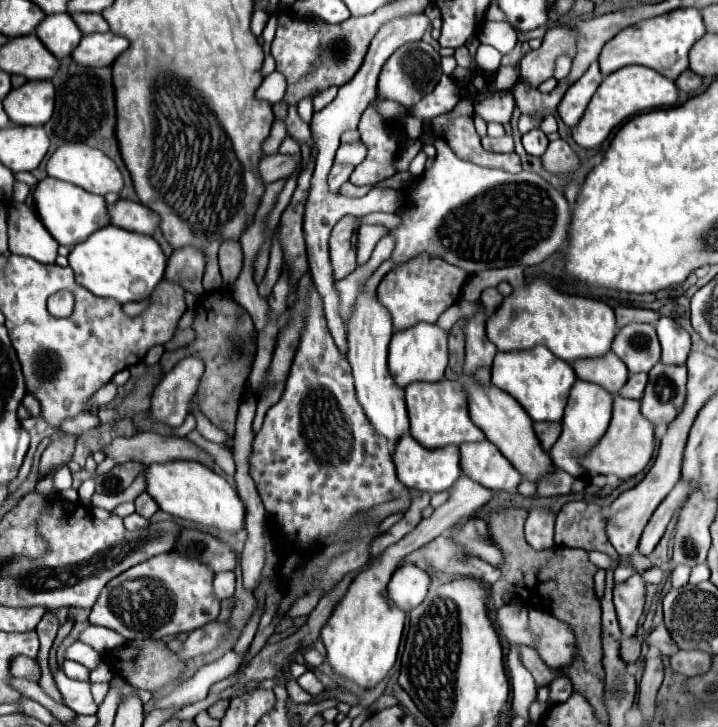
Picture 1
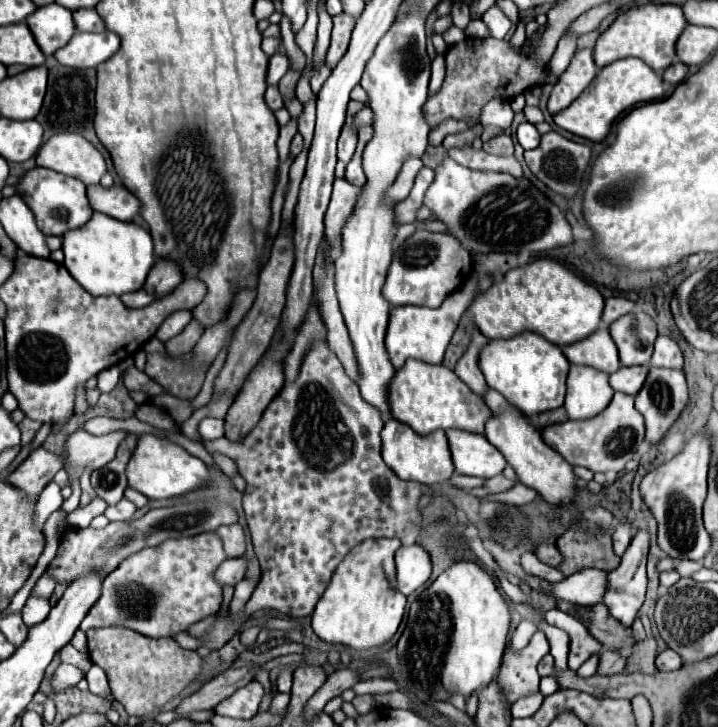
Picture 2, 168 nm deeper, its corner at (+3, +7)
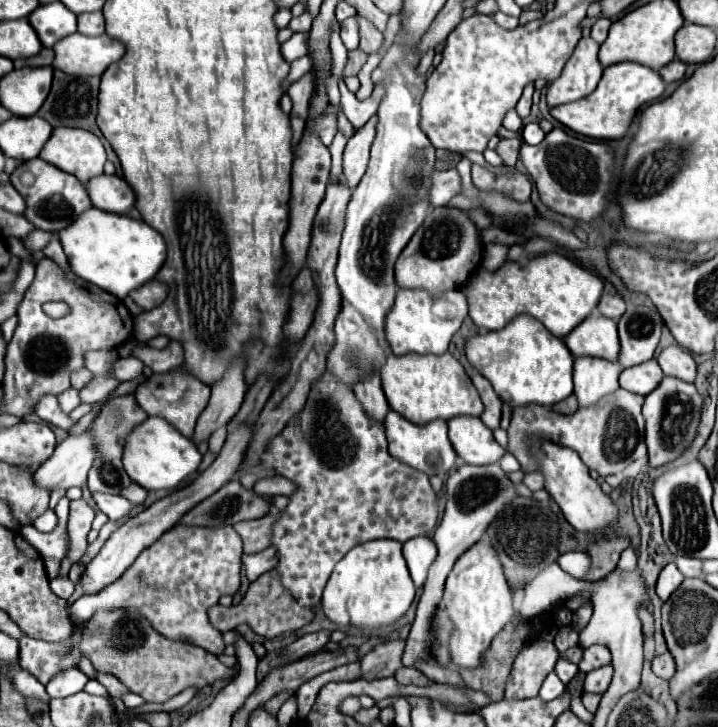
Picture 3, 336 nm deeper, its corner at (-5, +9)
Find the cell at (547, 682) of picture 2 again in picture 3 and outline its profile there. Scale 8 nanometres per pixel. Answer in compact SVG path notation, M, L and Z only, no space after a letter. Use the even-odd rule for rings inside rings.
M559 658L557 666L555 666L555 672L557 672L557 676L559 676L559 680L561 680L563 684L569 684L569 682L575 678L575 674L579 672L579 668L577 668L577 664Z

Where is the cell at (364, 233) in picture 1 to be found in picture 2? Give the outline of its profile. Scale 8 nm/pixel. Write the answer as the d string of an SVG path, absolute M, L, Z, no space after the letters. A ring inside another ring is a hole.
M411 158L403 164L395 184L387 190L387 200L391 202L401 202L409 192L411 192L411 186L413 186L413 180L417 176L417 172L423 168L423 162L419 158Z

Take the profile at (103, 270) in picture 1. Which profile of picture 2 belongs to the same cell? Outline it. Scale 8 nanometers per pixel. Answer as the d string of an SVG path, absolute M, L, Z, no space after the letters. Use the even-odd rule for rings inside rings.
M97 212L95 216L91 216L85 228L65 232L61 240L63 240L61 250L65 254L63 262L65 268L93 296L111 296L111 294L121 296L125 292L141 290L155 262L153 240L145 228Z

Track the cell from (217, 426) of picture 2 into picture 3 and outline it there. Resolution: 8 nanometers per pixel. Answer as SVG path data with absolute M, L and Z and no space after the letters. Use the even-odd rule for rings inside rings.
M225 426L217 428L217 430L211 434L211 438L209 438L209 448L217 454L217 452L221 450L221 446L223 446L225 438L227 438L227 428L225 428Z

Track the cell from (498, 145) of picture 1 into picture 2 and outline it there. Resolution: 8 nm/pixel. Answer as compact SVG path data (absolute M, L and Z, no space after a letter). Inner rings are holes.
M503 134L497 138L491 138L489 142L483 144L483 150L489 154L497 154L497 156L511 156L513 154L513 142L511 136Z

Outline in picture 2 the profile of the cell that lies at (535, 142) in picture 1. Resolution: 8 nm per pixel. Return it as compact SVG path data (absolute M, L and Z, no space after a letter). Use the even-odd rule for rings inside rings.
M523 122L519 128L517 128L517 140L519 144L523 146L523 150L533 150L539 146L539 138L541 134L537 132L537 128L529 122Z

